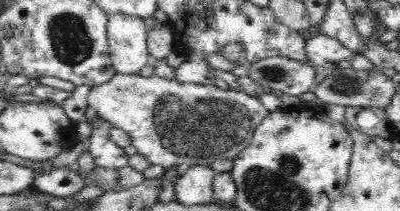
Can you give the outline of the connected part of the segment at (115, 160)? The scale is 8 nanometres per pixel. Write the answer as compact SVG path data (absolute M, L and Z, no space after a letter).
M102 118L91 124L93 132L89 137L88 151L92 155L96 166L108 171L128 166L129 156L124 152L124 148L120 149L108 138L108 129L111 125Z

